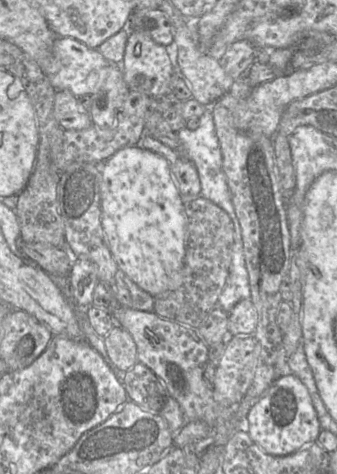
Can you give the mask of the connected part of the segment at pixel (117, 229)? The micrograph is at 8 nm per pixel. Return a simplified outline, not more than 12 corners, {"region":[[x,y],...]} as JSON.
{"region":[[138,144],[101,162],[118,269],[179,287],[185,210],[170,162]]}

